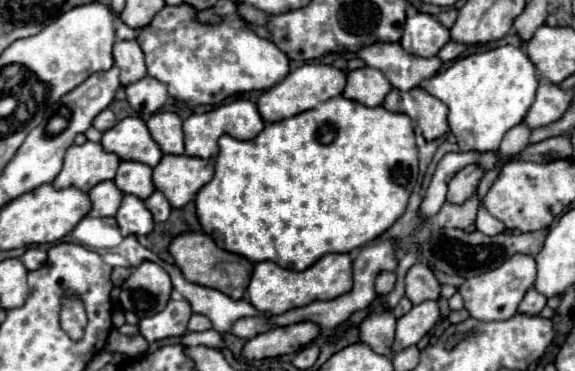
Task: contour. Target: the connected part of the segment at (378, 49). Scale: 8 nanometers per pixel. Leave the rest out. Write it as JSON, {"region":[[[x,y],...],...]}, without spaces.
{"region":[[[374,43],[370,47],[362,47],[356,53],[368,67],[380,69],[392,87],[410,91],[420,85],[420,81],[438,73],[442,61],[438,57],[416,57],[402,51],[400,43]]]}

